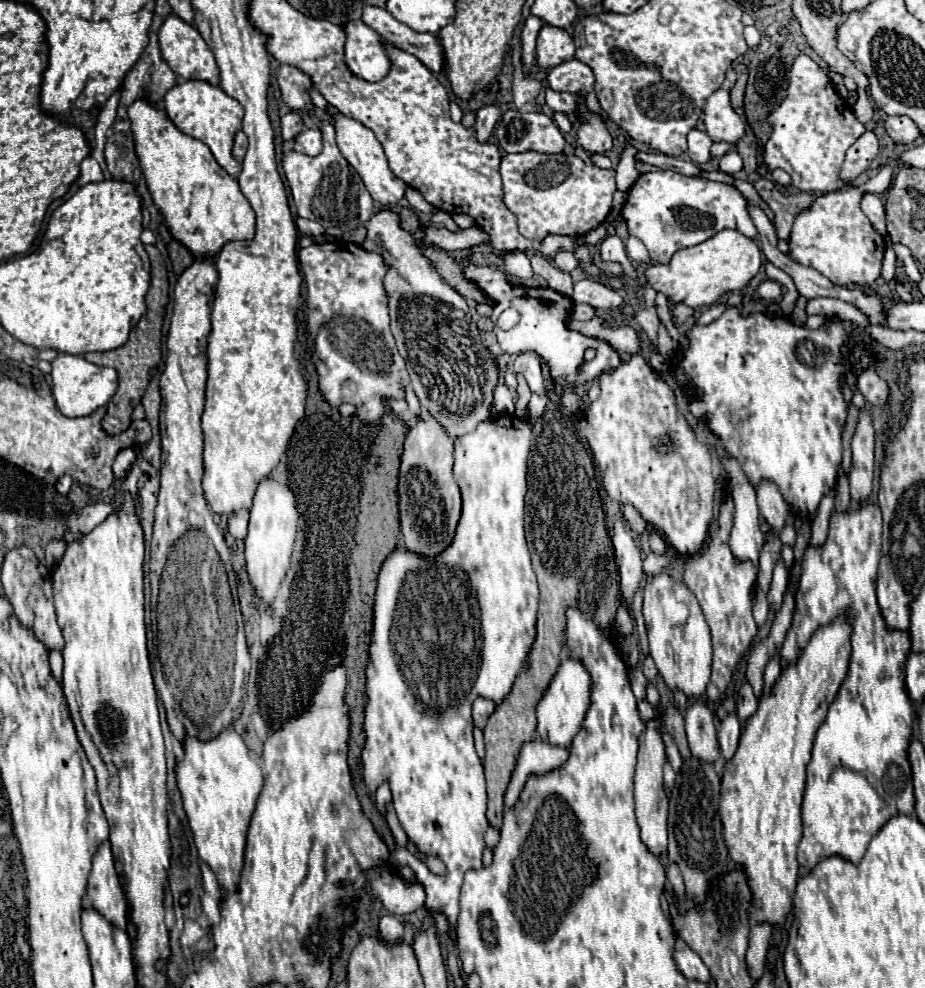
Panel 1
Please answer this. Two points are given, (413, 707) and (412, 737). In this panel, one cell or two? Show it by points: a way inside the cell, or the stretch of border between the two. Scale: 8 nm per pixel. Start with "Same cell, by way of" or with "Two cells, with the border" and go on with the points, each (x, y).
Same cell, by way of (409, 721)

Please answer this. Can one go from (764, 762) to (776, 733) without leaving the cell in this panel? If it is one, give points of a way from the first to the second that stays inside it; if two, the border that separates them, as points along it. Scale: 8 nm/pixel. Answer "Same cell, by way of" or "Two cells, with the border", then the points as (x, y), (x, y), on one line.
Same cell, by way of (767, 747)

